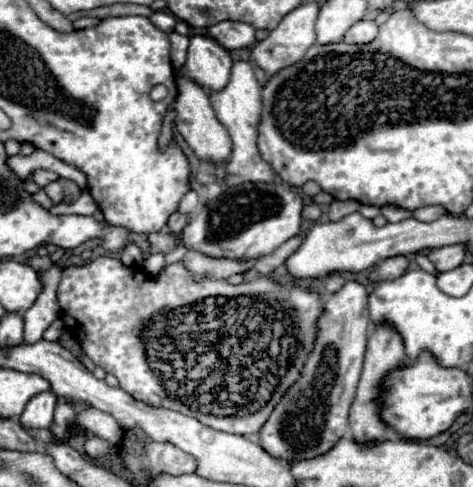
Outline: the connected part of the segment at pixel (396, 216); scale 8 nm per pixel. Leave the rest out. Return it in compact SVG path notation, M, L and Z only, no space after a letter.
M385 207L385 211L381 211L381 215L387 221L401 221L401 219L411 217L411 213L407 209L403 209L403 207Z

